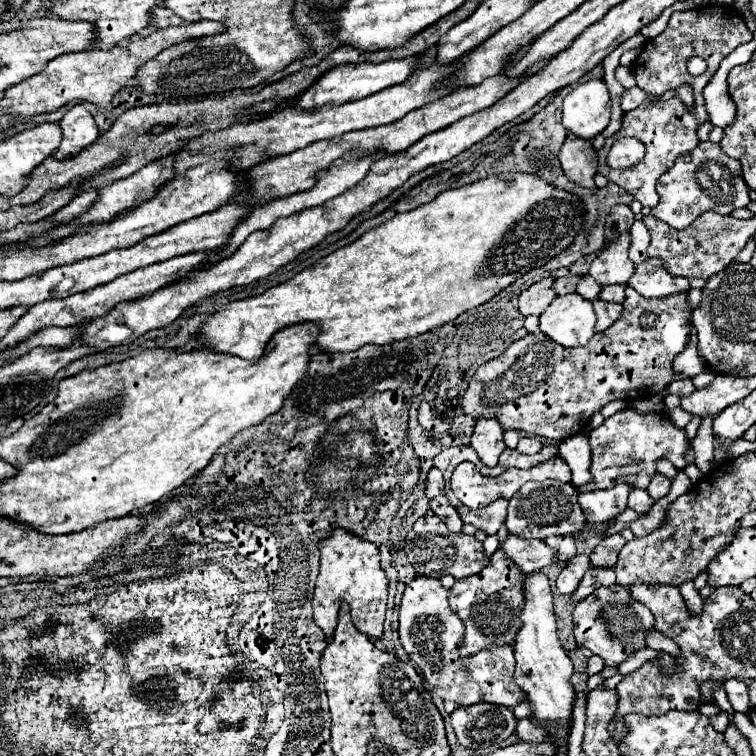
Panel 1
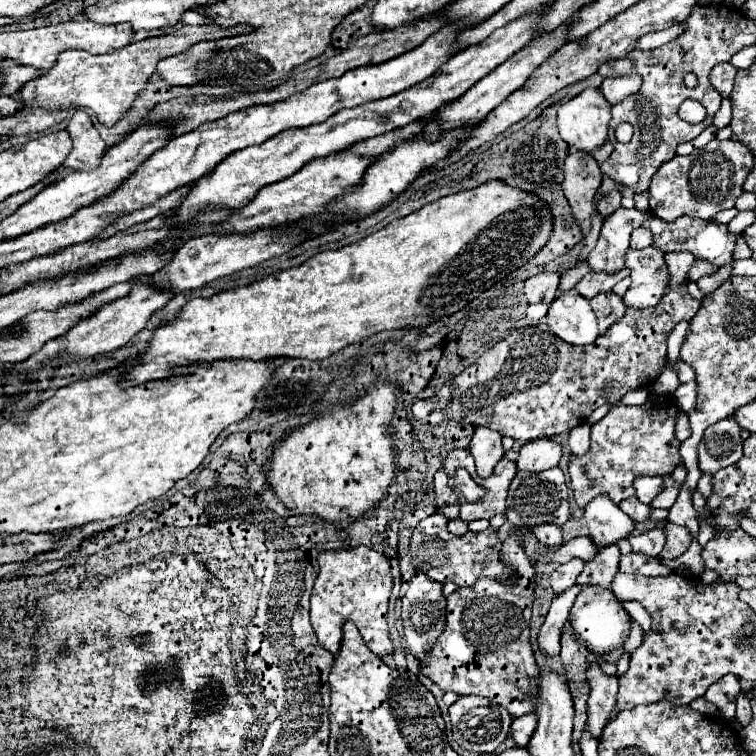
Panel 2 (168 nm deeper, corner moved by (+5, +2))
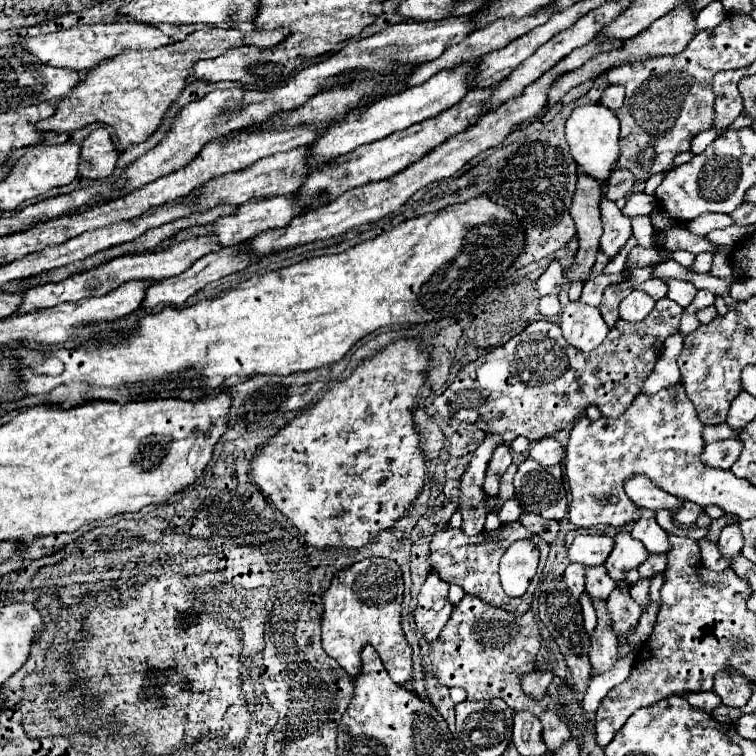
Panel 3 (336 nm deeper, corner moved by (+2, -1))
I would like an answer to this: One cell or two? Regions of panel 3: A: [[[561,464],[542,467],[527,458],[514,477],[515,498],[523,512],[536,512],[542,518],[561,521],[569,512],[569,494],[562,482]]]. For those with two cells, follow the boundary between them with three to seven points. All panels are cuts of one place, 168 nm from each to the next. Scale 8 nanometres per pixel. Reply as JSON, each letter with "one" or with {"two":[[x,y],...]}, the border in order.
{"A":"one"}

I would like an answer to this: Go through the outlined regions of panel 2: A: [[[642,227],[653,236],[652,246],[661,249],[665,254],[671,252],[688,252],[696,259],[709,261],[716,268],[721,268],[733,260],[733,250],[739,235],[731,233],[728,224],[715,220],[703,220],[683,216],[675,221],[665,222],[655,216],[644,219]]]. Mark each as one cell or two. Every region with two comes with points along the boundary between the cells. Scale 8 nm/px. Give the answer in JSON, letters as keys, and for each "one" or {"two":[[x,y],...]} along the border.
{"A":"one"}

